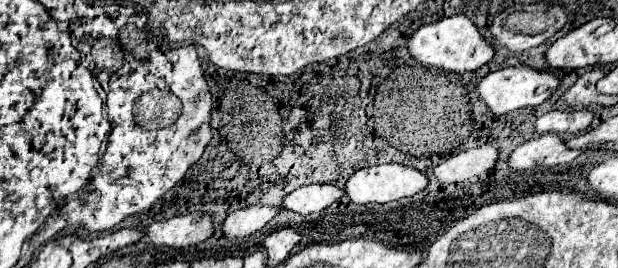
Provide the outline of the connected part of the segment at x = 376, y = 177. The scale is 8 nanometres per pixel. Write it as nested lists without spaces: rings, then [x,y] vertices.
[[[375,165],[355,171],[347,183],[345,193],[353,203],[389,203],[395,199],[411,197],[425,189],[427,177],[407,165]]]

